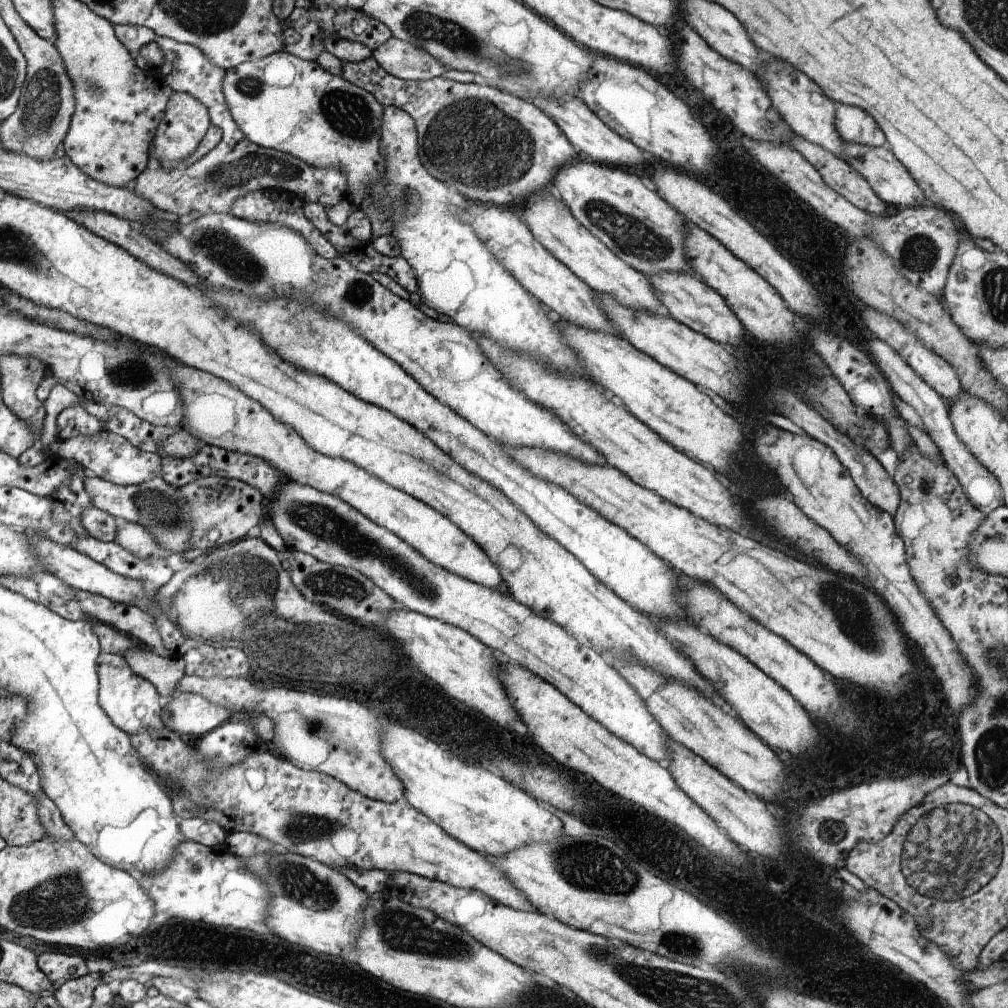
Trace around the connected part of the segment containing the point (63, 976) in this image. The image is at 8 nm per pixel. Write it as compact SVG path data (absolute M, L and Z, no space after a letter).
M62 952L41 953L38 956L38 966L54 984L84 976L89 972L84 958Z

